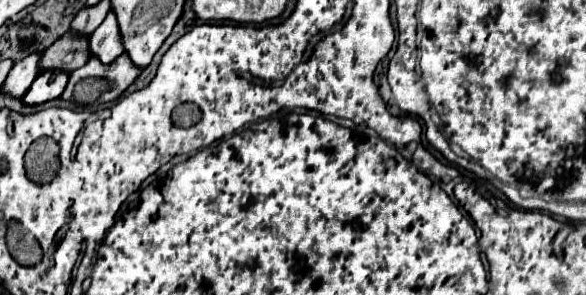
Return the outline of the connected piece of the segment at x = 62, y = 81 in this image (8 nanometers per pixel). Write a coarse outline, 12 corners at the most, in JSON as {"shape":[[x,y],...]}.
{"shape":[[62,70],[40,74],[22,102],[28,106],[58,98],[68,82]]}

